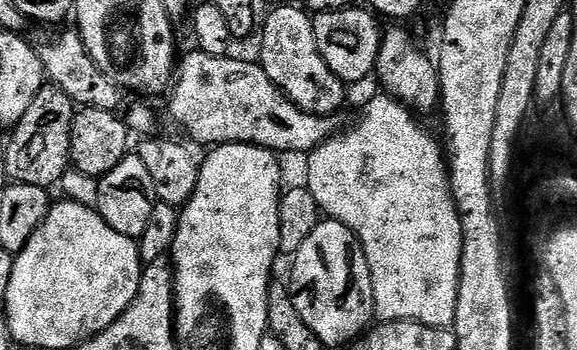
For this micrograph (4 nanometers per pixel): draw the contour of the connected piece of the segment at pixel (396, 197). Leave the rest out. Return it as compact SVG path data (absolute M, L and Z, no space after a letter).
M380 95L365 109L361 122L350 133L341 133L332 136L319 148L308 154L309 182L307 188L311 195L315 195L315 203L321 208L326 218L343 223L350 229L357 241L363 247L367 267L373 284L373 307L376 316L382 322L391 321L417 321L420 325L432 325L434 327L452 326L457 307L457 292L459 291L459 279L461 278L461 224L457 208L453 202L453 192L449 190L449 175L447 172L447 157L443 152L443 145L436 141L423 126L418 118L410 110L406 109L400 101L393 100L388 95Z

